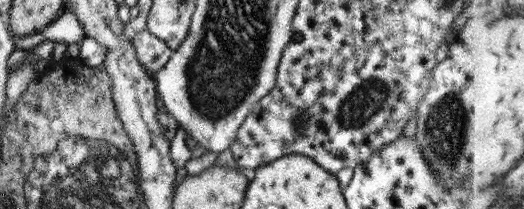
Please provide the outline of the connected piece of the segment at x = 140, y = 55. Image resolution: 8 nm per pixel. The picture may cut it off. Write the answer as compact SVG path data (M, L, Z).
M140 30L131 38L131 45L134 47L136 58L150 76L164 66L170 58L172 50L161 40L146 30Z

